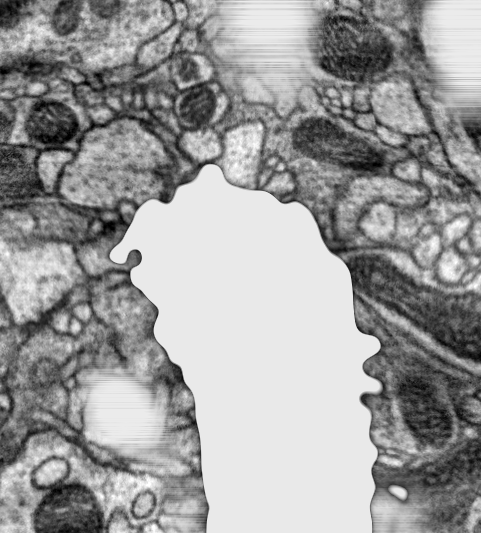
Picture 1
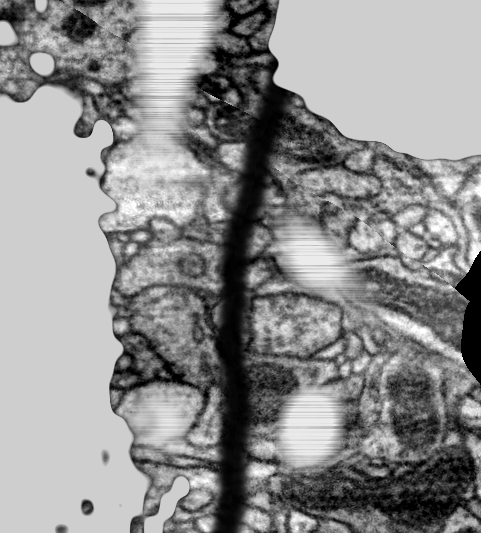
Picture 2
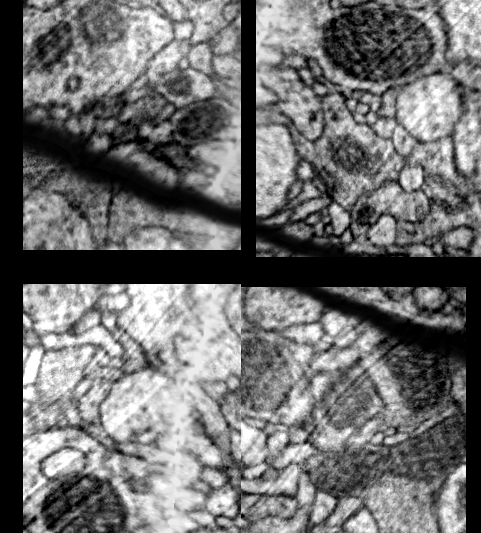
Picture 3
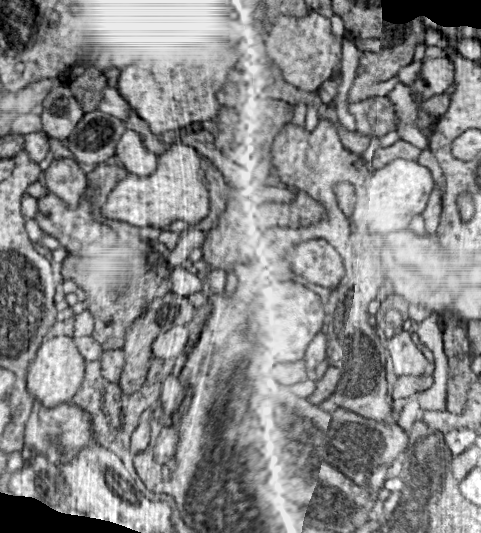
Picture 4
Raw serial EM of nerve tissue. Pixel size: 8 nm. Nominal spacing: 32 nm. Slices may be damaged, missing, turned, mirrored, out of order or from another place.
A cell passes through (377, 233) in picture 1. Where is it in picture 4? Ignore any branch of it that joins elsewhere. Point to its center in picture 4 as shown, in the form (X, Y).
(171, 344)

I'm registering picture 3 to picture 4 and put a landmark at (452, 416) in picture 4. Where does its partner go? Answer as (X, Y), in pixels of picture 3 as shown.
(298, 498)

